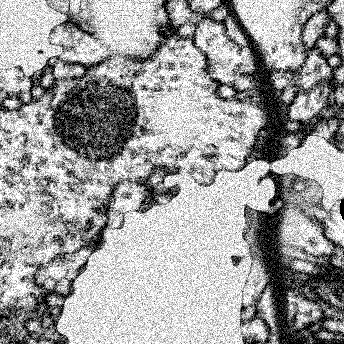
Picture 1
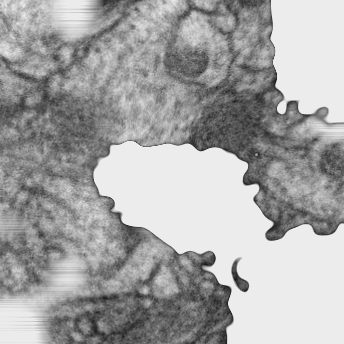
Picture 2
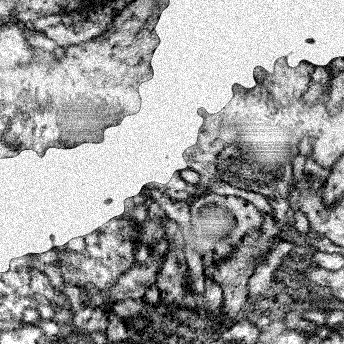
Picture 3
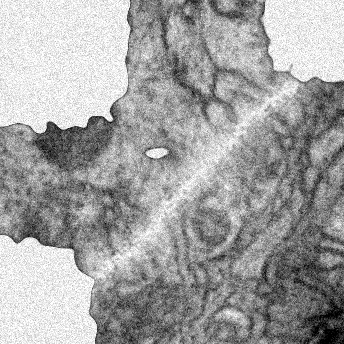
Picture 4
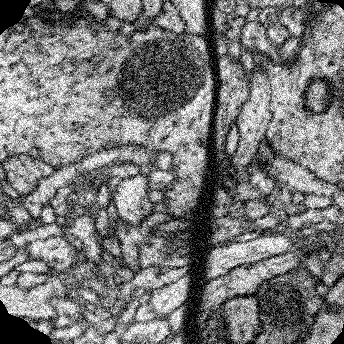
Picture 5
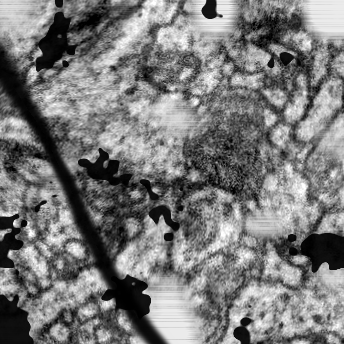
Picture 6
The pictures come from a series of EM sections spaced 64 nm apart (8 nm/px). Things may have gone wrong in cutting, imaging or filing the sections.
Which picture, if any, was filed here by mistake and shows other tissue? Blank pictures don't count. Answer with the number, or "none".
none

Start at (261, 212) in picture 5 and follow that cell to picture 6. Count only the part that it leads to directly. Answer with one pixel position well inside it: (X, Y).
(275, 95)

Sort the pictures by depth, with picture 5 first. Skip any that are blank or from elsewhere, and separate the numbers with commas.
5, 1, 4, 3, 2, 6

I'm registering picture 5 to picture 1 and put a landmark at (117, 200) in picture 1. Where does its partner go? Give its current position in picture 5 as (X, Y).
(107, 147)

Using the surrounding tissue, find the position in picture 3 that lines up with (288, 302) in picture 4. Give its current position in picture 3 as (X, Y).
(298, 300)

